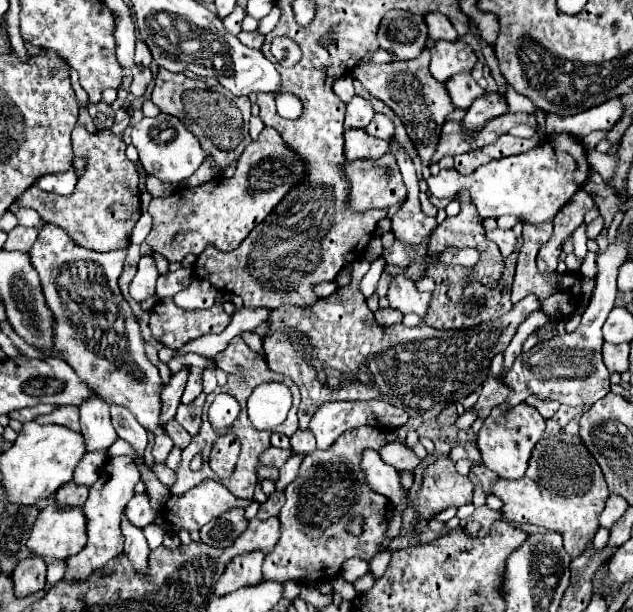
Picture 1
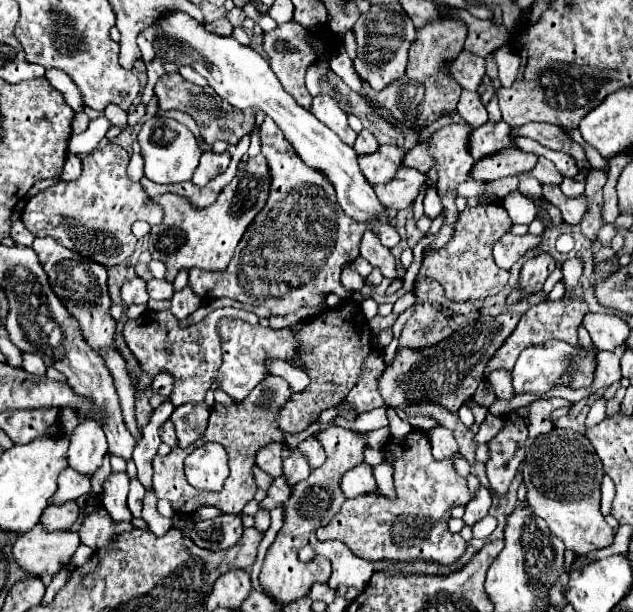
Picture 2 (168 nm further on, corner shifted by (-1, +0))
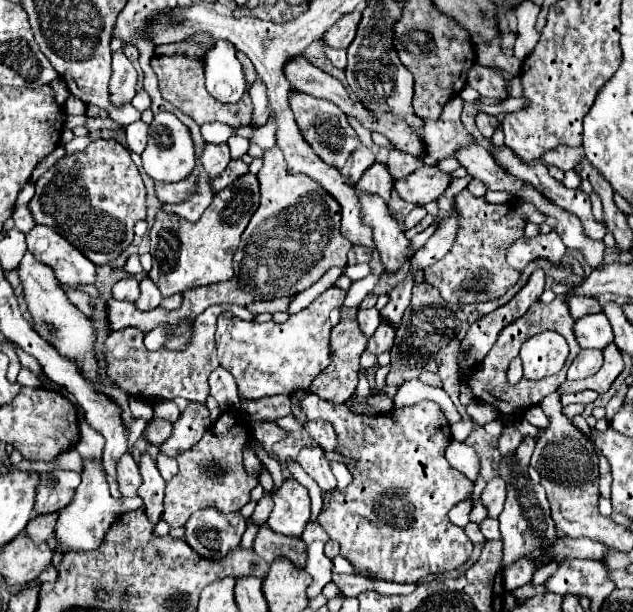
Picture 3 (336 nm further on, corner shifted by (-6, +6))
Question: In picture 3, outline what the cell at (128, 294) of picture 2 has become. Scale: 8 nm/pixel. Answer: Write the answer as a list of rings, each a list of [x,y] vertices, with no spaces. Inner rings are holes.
[[[124,278],[120,282],[114,284],[112,288],[112,296],[116,300],[126,300],[126,302],[134,302],[140,294],[140,288],[138,288],[138,280],[134,278]]]

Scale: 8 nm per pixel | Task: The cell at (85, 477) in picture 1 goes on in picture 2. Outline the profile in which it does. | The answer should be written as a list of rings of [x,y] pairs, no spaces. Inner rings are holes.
[[[67,468],[59,474],[59,490],[49,500],[49,504],[63,504],[69,500],[77,500],[91,492],[91,476],[77,474],[73,468]]]

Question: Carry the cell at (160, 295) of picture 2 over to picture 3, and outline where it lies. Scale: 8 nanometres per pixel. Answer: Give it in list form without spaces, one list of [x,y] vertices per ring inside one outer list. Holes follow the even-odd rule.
[[[144,278],[140,282],[140,296],[138,300],[134,302],[134,306],[140,310],[140,312],[148,312],[148,310],[154,310],[158,304],[160,304],[162,296],[158,292],[158,288],[152,284],[150,278]]]

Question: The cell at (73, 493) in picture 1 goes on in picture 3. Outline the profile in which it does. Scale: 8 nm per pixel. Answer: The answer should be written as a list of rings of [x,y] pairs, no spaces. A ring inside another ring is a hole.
[[[38,514],[30,520],[30,524],[26,526],[24,532],[30,540],[40,544],[40,542],[46,542],[52,536],[54,524],[56,524],[56,514]]]

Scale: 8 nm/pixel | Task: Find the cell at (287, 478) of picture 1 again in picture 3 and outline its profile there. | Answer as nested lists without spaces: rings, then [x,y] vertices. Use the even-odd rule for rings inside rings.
[[[266,494],[264,498],[260,498],[260,500],[258,500],[258,504],[256,504],[256,508],[254,508],[252,516],[248,518],[248,522],[256,524],[256,526],[262,526],[262,524],[266,522],[266,518],[268,518],[268,514],[270,514],[272,506],[274,506],[272,496],[270,496],[270,494]]]

